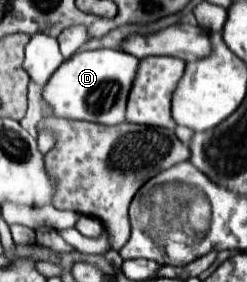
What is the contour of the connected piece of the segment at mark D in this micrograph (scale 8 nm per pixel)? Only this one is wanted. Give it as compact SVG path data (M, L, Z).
M100 48L76 52L72 58L62 62L62 66L58 66L58 70L50 76L50 82L46 82L42 96L54 116L114 126L124 122L126 100L132 88L136 68L138 58L122 50Z

